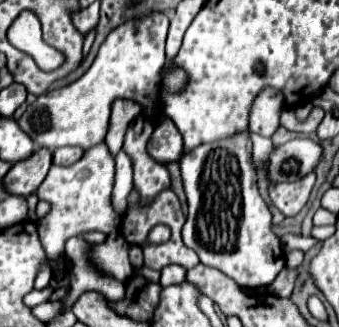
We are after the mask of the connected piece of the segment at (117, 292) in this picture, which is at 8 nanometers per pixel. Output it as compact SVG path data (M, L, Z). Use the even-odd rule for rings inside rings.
M69 237L67 243L65 243L69 277L71 277L69 293L63 299L65 301L65 309L69 309L71 303L83 291L99 291L99 293L107 295L107 299L111 299L111 301L123 299L123 283L115 281L113 277L97 273L95 267L91 263L87 263L87 257L85 257L87 245L89 243L83 241L83 239L79 239L79 237Z

